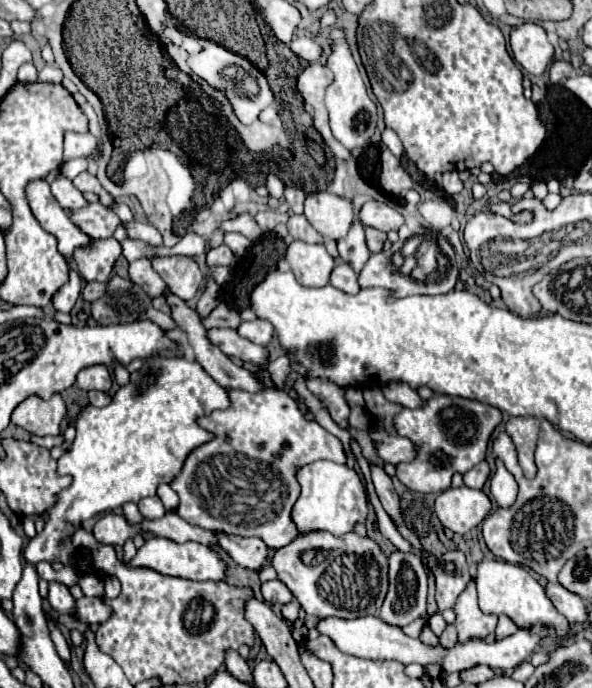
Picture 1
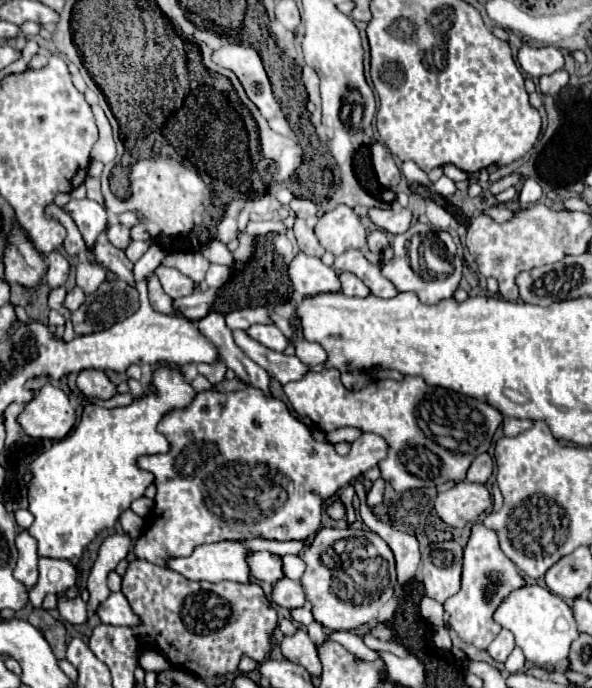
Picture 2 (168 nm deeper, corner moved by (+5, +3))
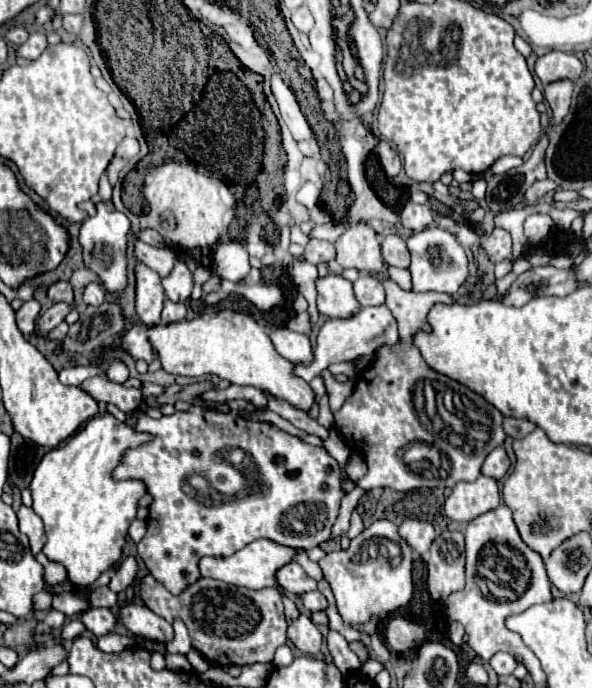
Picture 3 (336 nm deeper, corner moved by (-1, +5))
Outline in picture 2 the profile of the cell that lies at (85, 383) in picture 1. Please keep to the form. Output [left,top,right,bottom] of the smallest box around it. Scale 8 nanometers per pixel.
[76,370,116,400]

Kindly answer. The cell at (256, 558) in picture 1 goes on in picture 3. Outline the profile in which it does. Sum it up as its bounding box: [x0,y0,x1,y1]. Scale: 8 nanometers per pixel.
[276,560,316,596]

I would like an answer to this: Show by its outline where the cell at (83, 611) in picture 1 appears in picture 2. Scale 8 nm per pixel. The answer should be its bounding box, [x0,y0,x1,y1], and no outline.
[98,592,140,628]

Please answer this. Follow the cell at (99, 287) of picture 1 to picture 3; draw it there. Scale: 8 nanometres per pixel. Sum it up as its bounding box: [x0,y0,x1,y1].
[36,302,74,334]

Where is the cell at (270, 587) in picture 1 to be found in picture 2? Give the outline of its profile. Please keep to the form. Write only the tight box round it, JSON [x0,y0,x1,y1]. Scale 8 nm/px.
[272,578,306,608]

